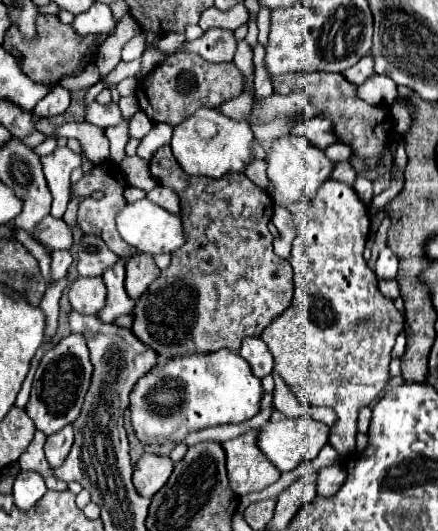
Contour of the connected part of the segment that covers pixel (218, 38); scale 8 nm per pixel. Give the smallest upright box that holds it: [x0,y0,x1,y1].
[184,29,236,63]

